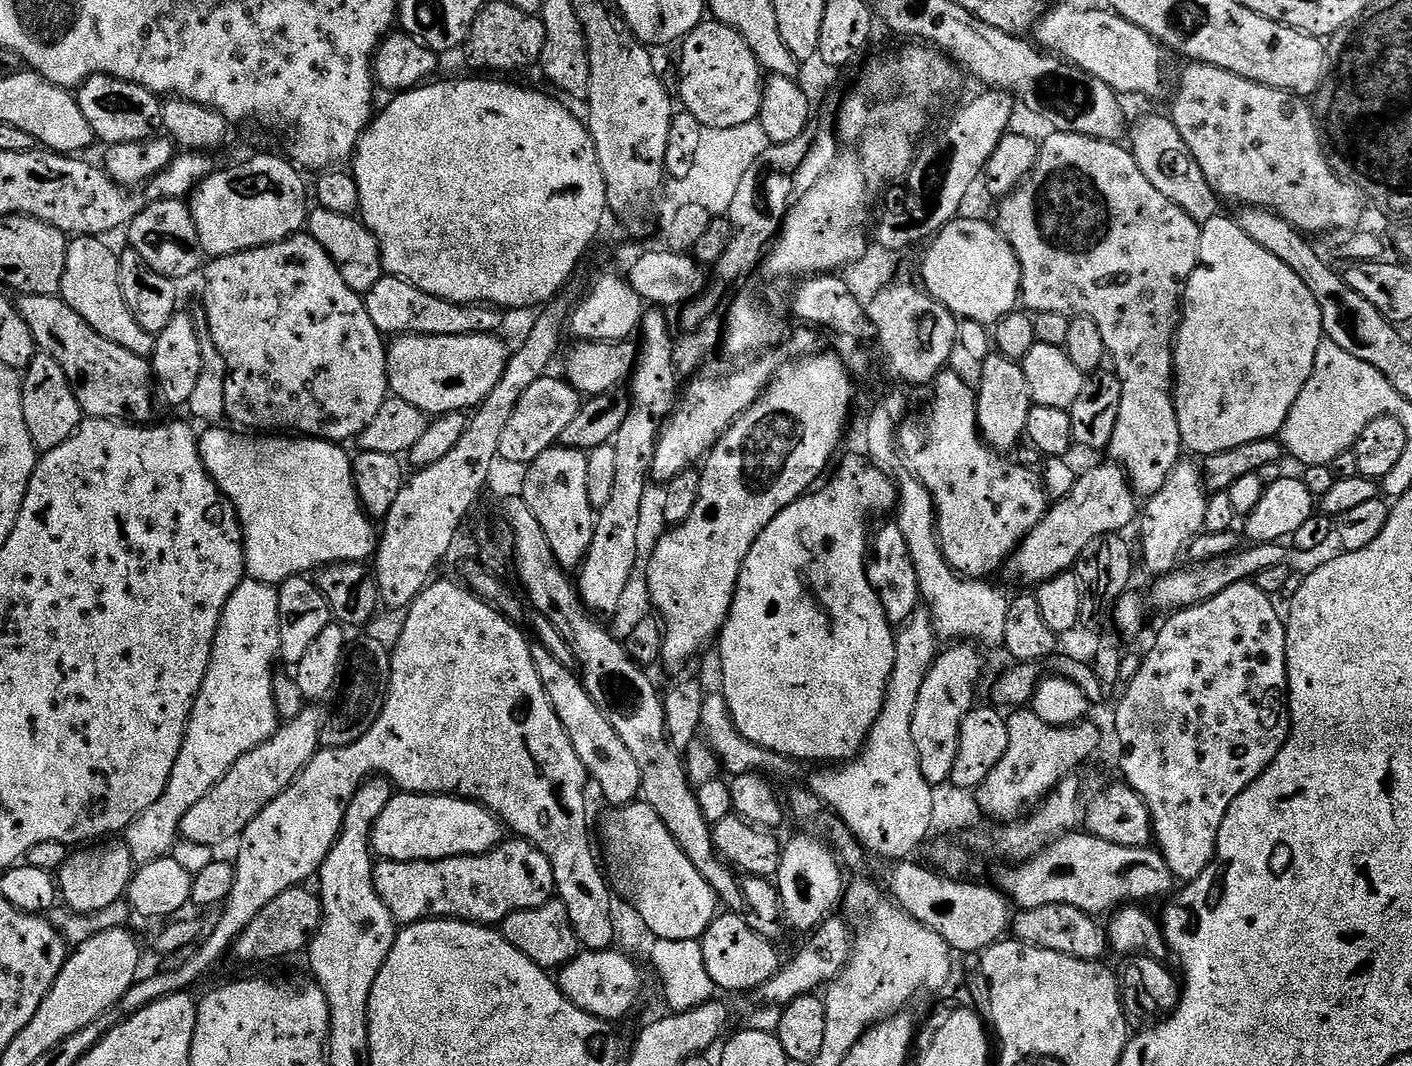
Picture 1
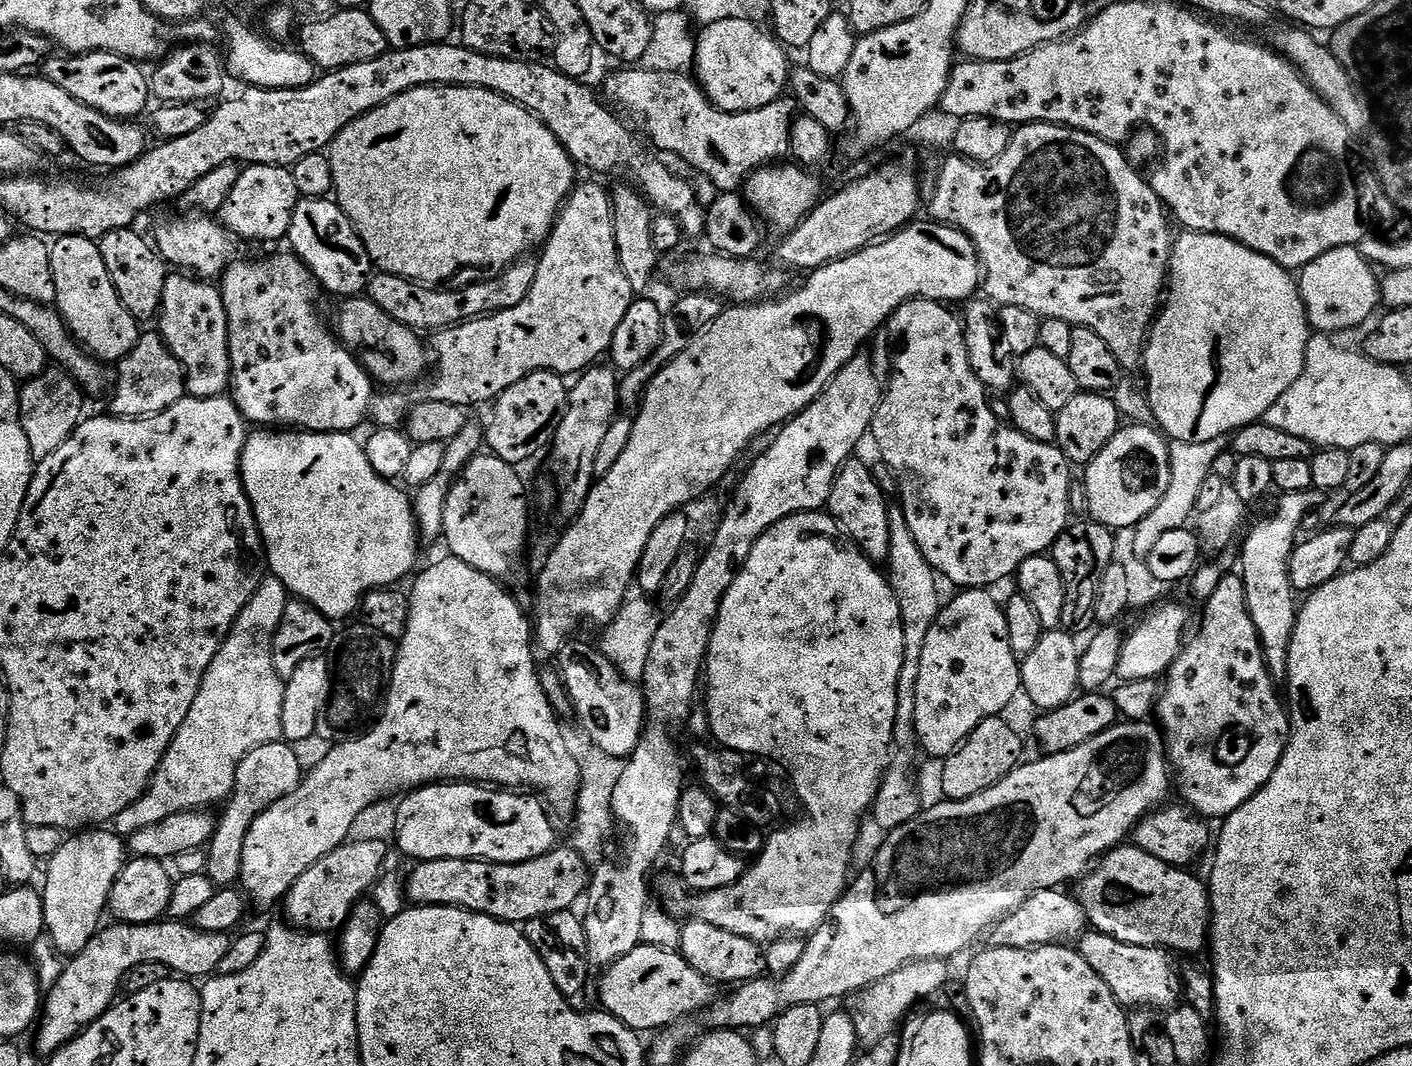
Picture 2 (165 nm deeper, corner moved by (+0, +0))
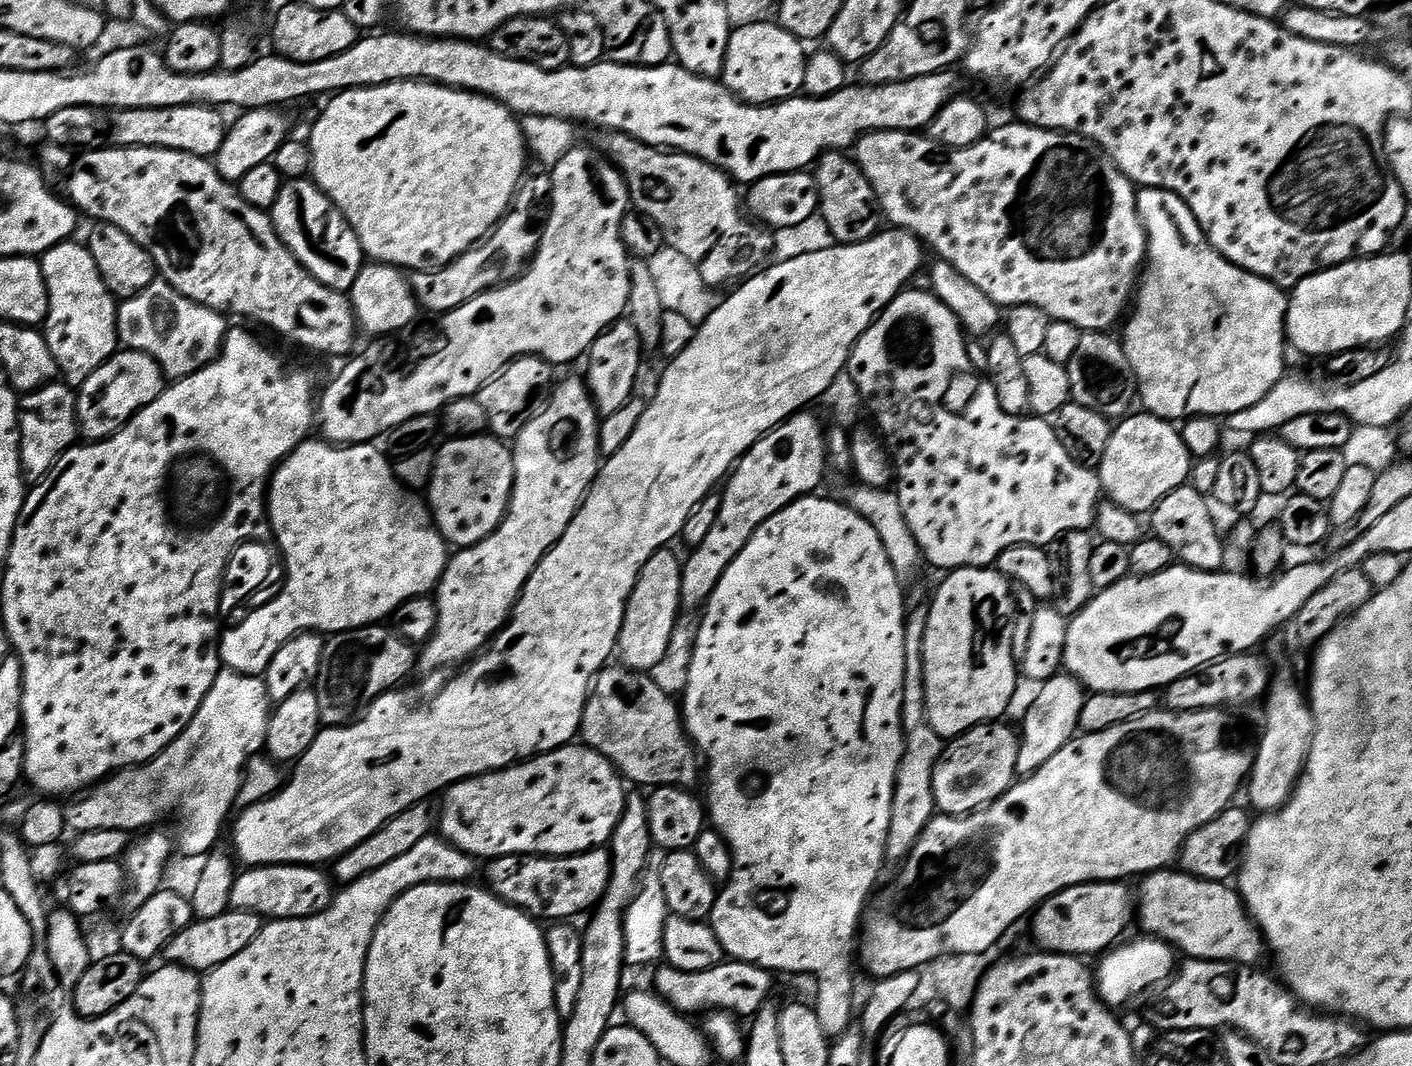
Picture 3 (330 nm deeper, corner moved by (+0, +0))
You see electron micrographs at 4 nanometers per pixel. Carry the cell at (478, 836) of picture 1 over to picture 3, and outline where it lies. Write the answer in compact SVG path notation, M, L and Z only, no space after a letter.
M580 742L567 744L565 748L559 748L553 752L542 752L538 756L532 757L510 768L503 768L501 772L487 772L484 776L475 776L469 780L464 780L460 784L454 784L443 793L444 805L438 812L438 832L443 839L452 844L458 850L462 850L468 856L481 858L485 856L485 861L491 862L497 856L573 856L579 852L589 852L591 848L603 848L611 841L614 830L624 813L626 803L625 781L622 779L616 767L606 759L600 752L585 746Z

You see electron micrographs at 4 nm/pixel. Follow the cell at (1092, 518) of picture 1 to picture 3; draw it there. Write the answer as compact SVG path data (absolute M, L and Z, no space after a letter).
M1129 414L1112 429L1112 437L1106 446L1106 454L1102 454L1102 462L1098 469L1100 487L1109 501L1135 514L1151 513L1153 508L1174 490L1185 487L1192 475L1194 457L1186 450L1186 442L1181 429L1175 423L1164 420L1161 416Z

